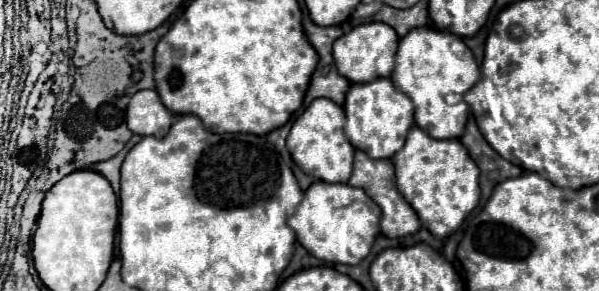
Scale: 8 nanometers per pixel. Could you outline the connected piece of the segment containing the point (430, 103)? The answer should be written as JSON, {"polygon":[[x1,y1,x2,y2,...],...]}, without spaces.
{"polygon":[[428,26,410,30,400,40,396,68,390,80,400,92,412,98,414,120,428,136,436,140,448,140,460,138,464,134,470,110,470,106,464,102,464,94,480,80,480,68,474,60,474,54,460,36]]}

